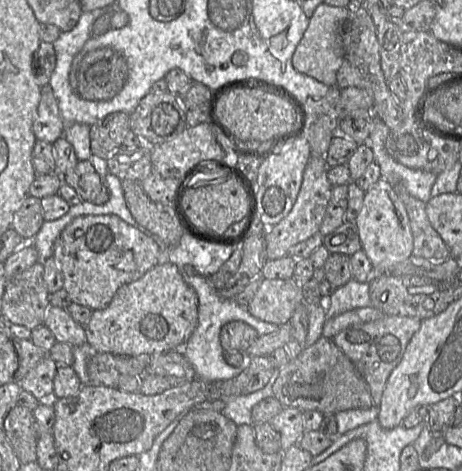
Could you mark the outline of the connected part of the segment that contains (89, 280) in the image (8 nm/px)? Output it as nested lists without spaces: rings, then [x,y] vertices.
[[[82,215],[74,218],[54,242],[52,257],[62,272],[63,289],[72,302],[92,311],[107,307],[122,285],[139,279],[158,263],[167,261],[163,260],[162,250],[152,238],[116,215]]]

